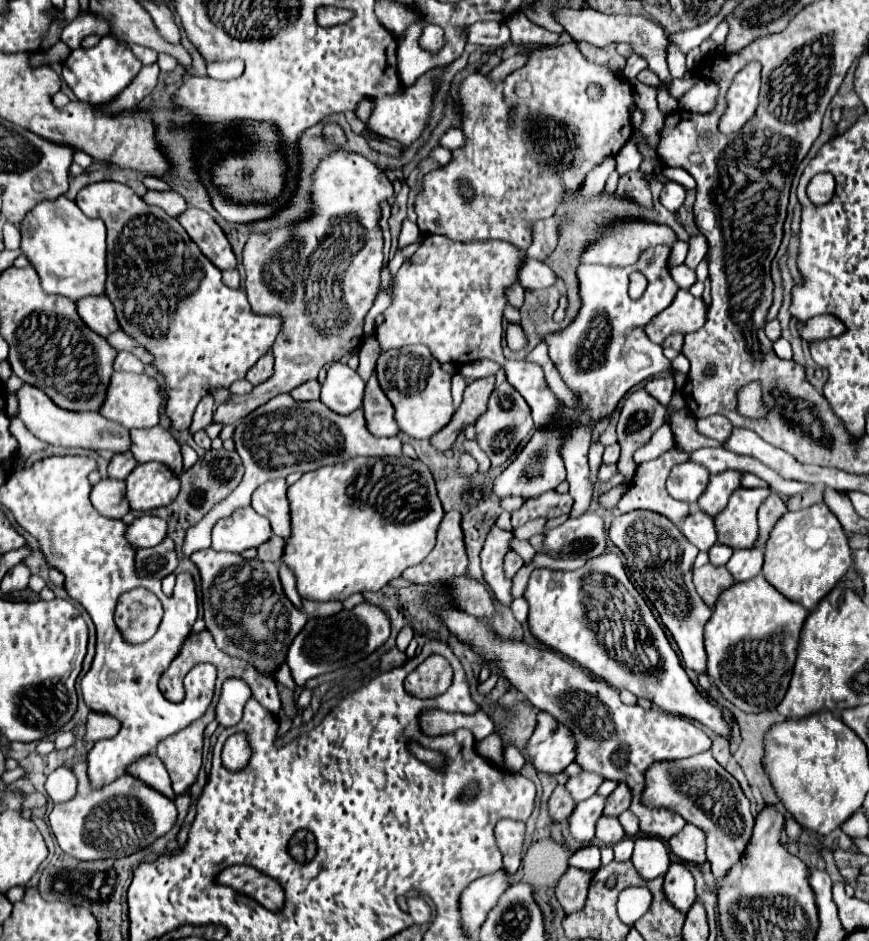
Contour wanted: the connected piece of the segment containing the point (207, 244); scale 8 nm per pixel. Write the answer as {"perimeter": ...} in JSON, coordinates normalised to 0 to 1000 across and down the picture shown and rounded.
{"perimeter":[[[216,221],[212,227],[207,227],[205,236],[212,240],[221,257],[232,266],[232,270],[251,285],[251,287],[267,287],[272,285],[272,272],[267,270],[267,264],[253,244],[253,240],[246,236],[242,227],[228,221]]]}

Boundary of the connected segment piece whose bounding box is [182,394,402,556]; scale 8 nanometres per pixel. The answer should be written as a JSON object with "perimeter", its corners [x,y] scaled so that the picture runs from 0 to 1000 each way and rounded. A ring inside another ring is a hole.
{"perimeter":[[[322,419],[313,423],[311,427],[301,429],[292,438],[288,438],[283,444],[278,444],[269,457],[269,470],[272,480],[278,487],[278,493],[283,497],[281,508],[276,516],[253,536],[244,540],[228,557],[216,561],[212,572],[212,589],[219,591],[226,584],[242,582],[242,563],[253,553],[265,548],[269,542],[288,538],[290,525],[297,516],[304,512],[329,508],[336,502],[357,502],[368,495],[377,495],[405,485],[460,485],[463,482],[463,470],[460,465],[433,465],[423,459],[421,446],[417,436],[410,436],[407,440],[391,442],[384,440],[380,434],[373,434],[368,425],[364,427],[343,427],[334,419]]]}

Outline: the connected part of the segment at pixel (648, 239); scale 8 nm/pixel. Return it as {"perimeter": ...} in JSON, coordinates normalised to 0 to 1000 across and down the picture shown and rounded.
{"perimeter":[[[718,236],[718,238],[707,238],[697,242],[697,251],[688,253],[686,257],[679,259],[679,264],[672,268],[670,278],[672,281],[695,281],[695,283],[723,283],[732,281],[734,272],[755,259],[769,259],[773,261],[778,257],[778,249],[769,240],[759,238],[746,238],[746,236]]]}

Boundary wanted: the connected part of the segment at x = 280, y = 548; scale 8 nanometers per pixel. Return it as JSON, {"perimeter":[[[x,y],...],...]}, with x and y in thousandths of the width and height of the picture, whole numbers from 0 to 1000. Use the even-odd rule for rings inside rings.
{"perimeter":[[[313,570],[308,576],[304,576],[297,582],[297,593],[304,597],[320,599],[325,589],[327,589],[327,572],[322,572],[322,570]]]}

